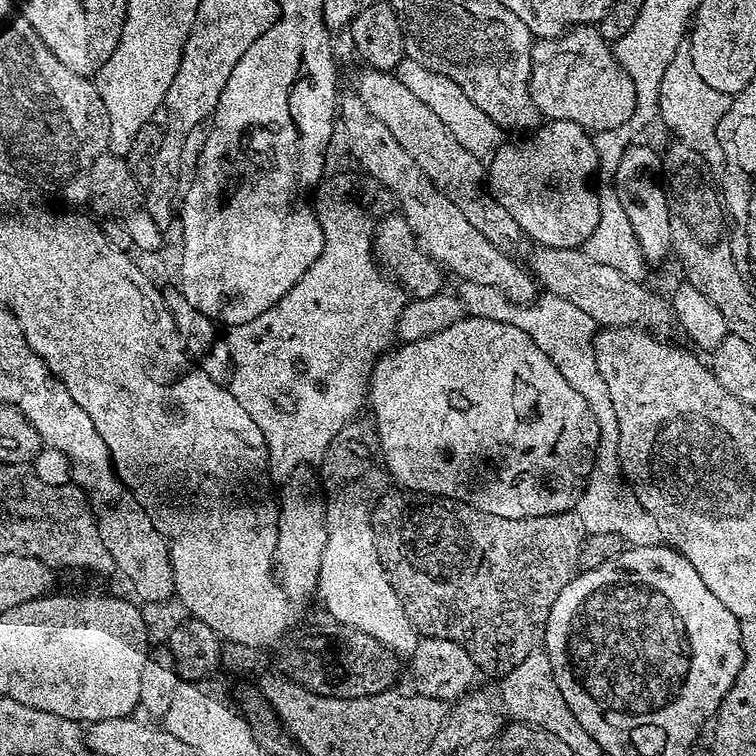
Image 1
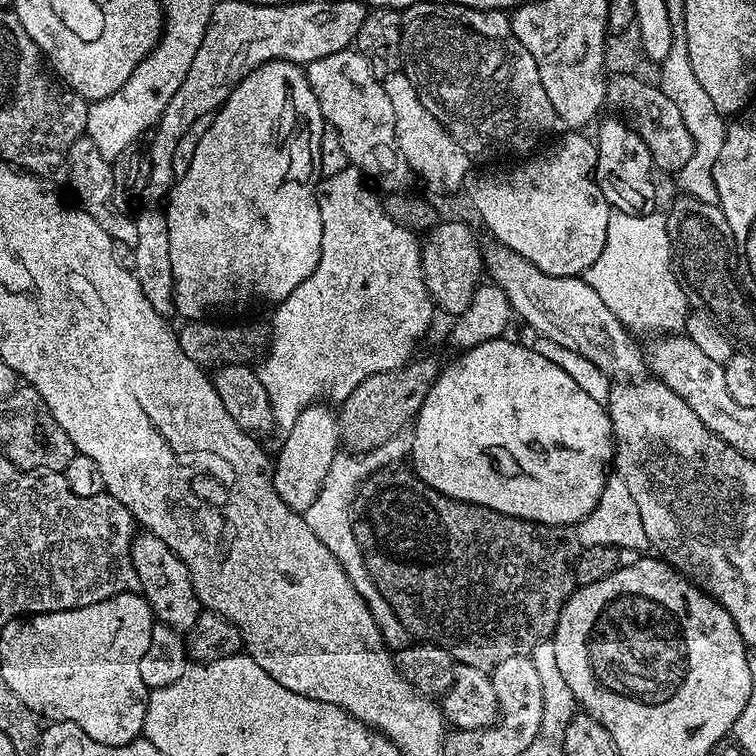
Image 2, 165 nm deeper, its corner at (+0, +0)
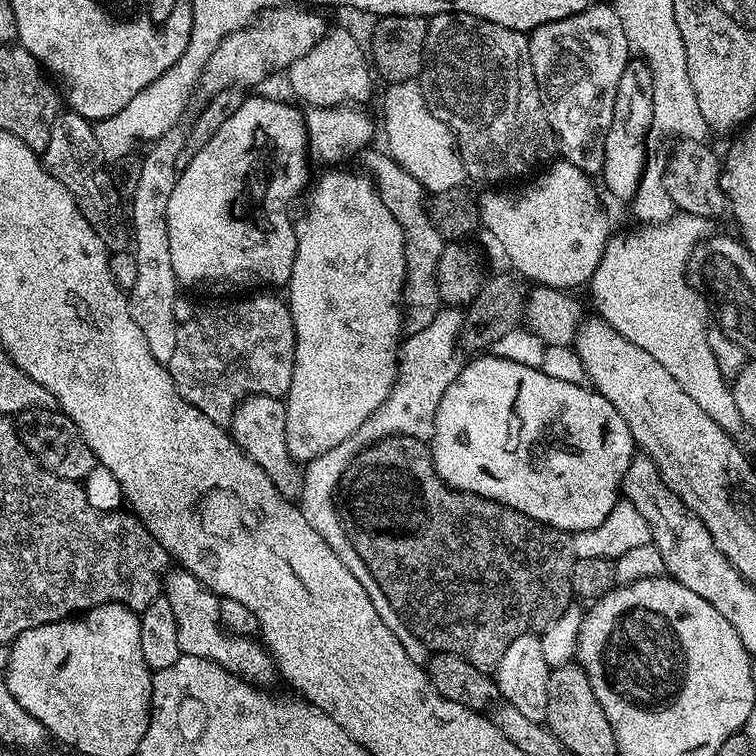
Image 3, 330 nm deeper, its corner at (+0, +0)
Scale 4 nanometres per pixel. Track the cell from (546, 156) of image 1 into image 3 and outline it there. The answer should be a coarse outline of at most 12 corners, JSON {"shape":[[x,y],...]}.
{"shape":[[557,159],[479,197],[526,279],[576,290],[608,245],[589,173]]}

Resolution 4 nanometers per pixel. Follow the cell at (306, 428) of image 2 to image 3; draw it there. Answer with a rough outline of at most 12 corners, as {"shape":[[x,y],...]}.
{"shape":[[367,175],[311,185],[286,303],[286,450],[390,394],[408,275]]}

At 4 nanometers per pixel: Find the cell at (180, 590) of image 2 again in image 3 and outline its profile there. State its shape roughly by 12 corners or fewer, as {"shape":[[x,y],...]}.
{"shape":[[179,566],[162,577],[183,655],[268,680],[259,639],[220,624],[221,597]]}

